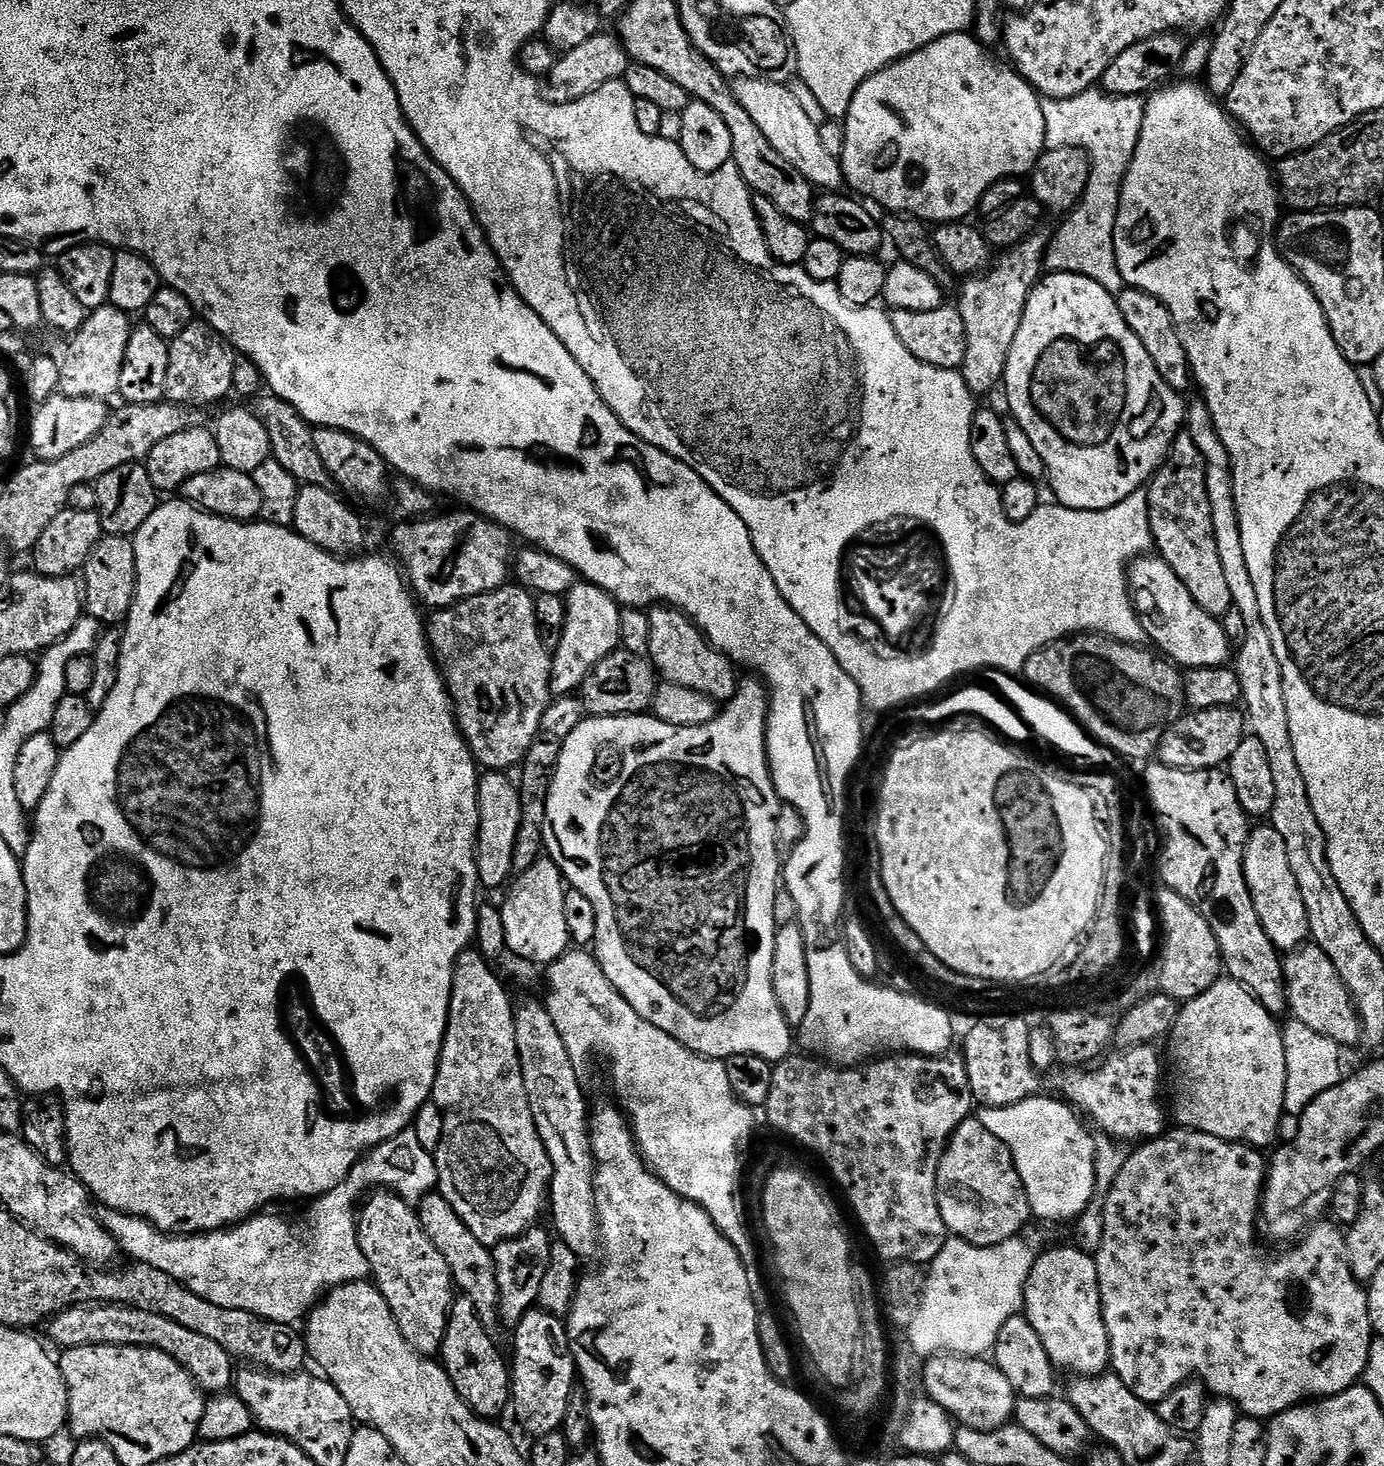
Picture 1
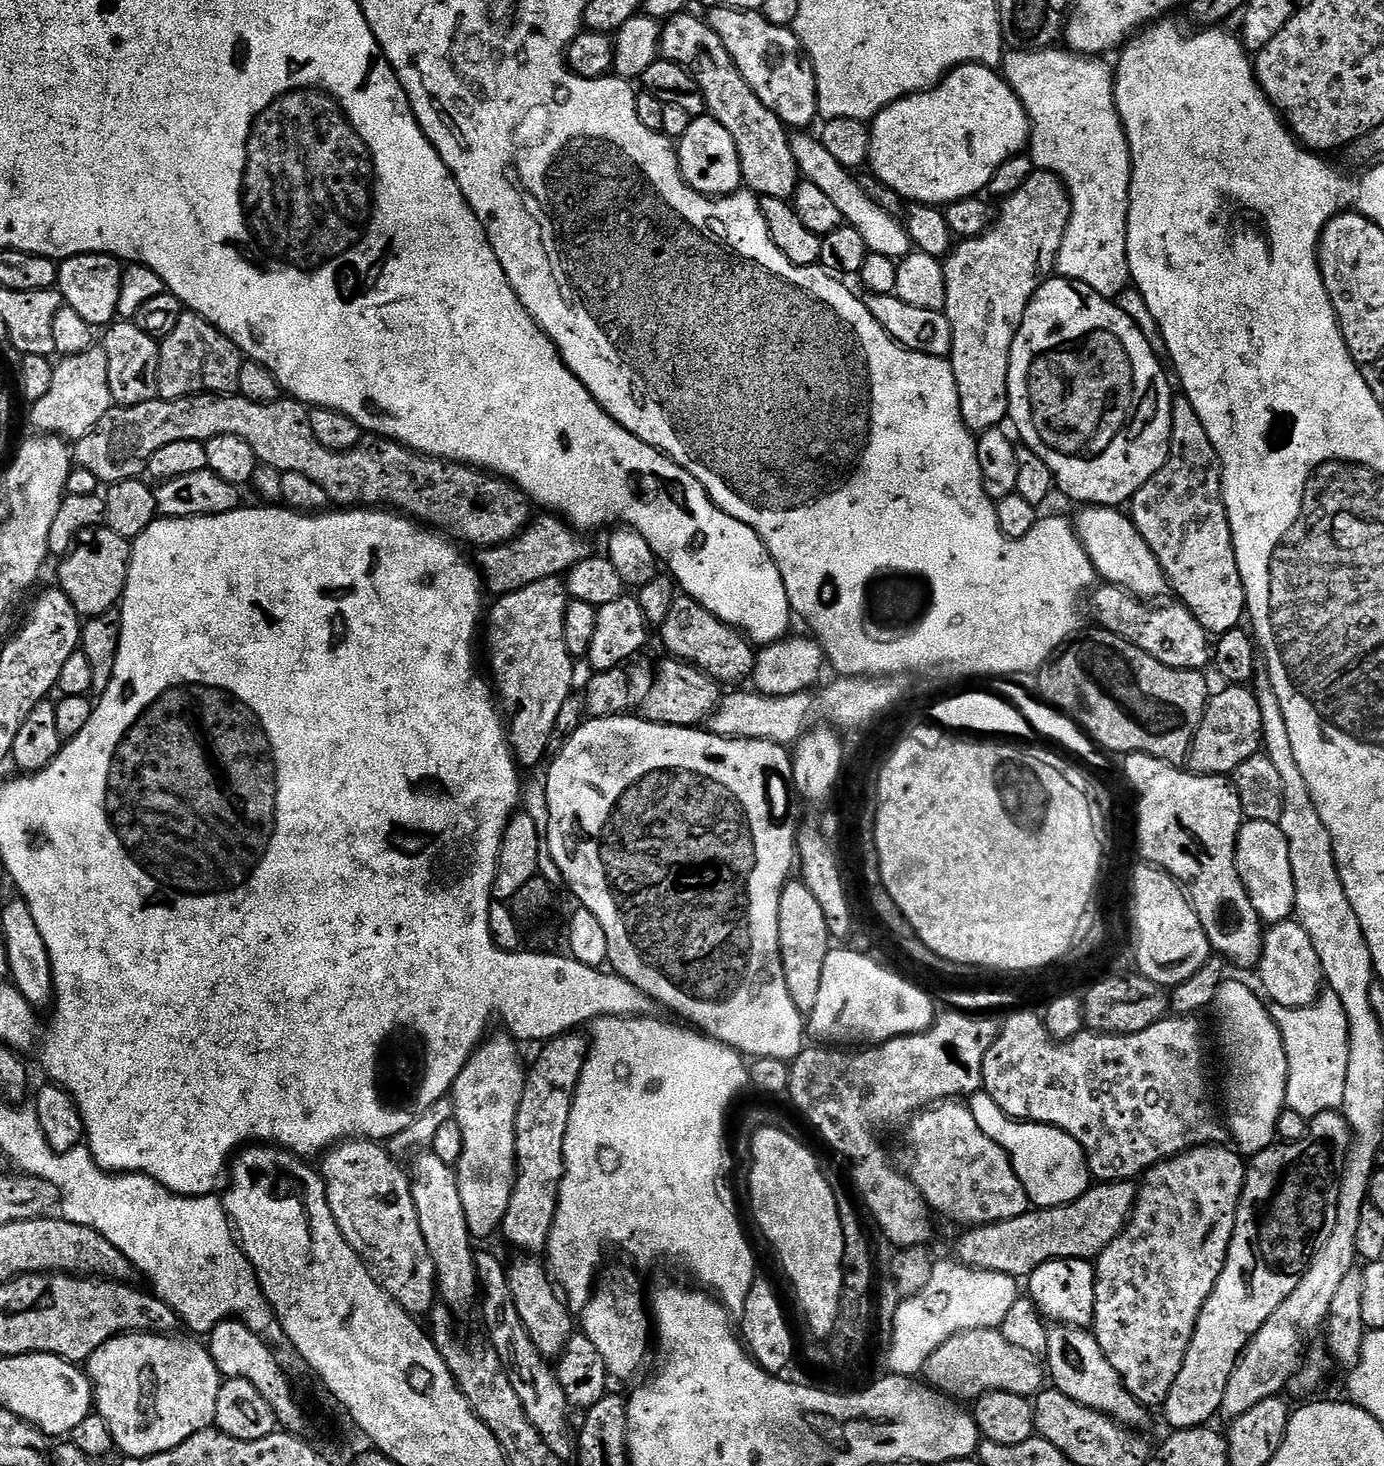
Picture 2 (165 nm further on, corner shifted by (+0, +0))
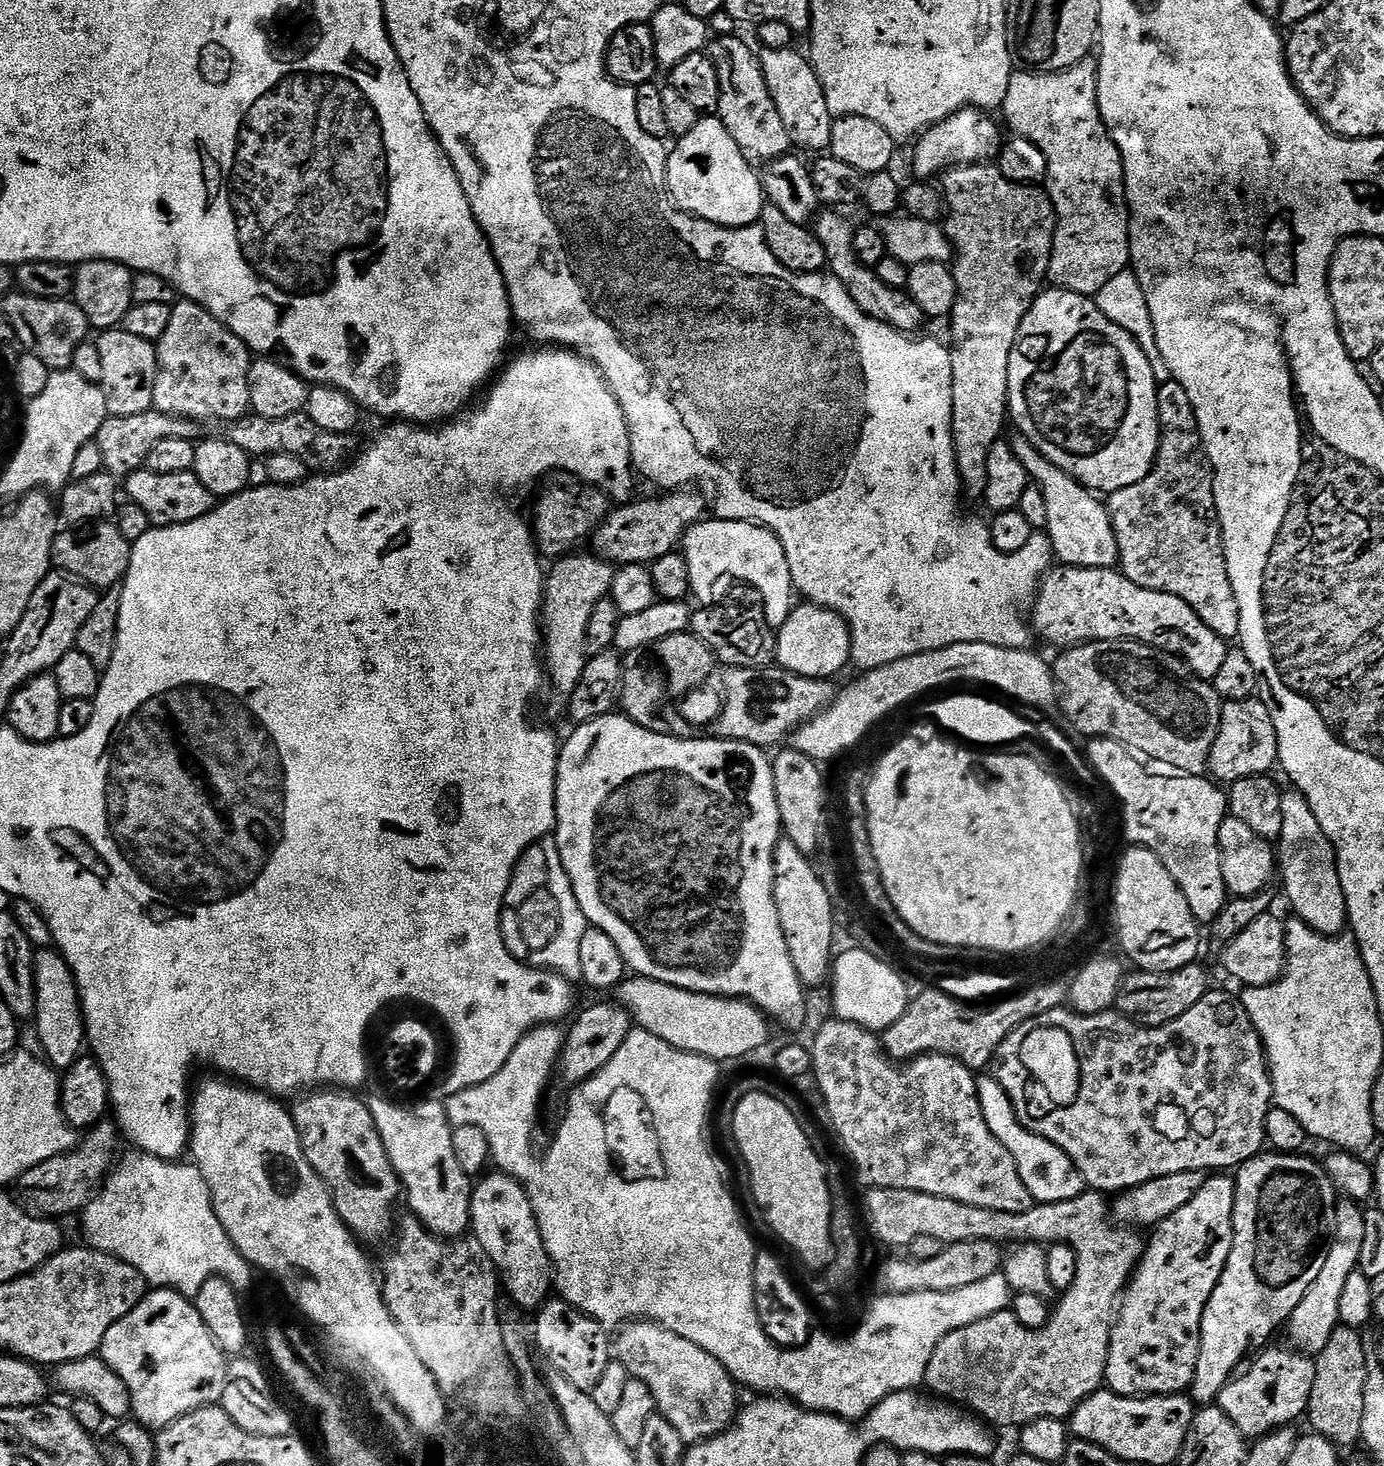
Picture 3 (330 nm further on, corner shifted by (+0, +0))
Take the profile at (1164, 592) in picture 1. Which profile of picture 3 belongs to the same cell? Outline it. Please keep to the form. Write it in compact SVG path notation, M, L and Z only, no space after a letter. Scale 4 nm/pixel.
M1017 435L1015 439L1011 446L1018 462L1026 466L1029 481L1037 484L1046 498L1046 535L1052 543L1055 559L1073 568L1116 568L1120 551L1107 507L1101 501L1099 504L1096 501L1099 499L1073 476L1051 464L1025 436Z

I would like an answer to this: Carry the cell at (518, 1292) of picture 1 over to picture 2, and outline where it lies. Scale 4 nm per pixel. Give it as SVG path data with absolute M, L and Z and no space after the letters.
M580 1030L563 1032L561 1036L547 1041L536 1056L532 1068L527 1069L522 1090L522 1102L518 1102L518 1114L514 1122L516 1139L516 1181L510 1194L510 1206L506 1206L504 1221L499 1231L517 1248L520 1254L540 1254L548 1247L548 1235L554 1226L558 1210L560 1183L564 1177L564 1139L570 1122L570 1110L576 1100L576 1087L582 1074L582 1066L588 1057L589 1037Z

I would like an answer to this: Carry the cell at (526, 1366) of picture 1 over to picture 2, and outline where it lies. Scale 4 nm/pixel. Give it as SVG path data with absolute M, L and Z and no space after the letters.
M516 1258L513 1264L507 1265L510 1290L514 1294L514 1306L518 1306L518 1318L526 1326L526 1334L538 1346L545 1358L559 1357L574 1331L574 1316L569 1312L567 1303L562 1299L549 1269L536 1258Z

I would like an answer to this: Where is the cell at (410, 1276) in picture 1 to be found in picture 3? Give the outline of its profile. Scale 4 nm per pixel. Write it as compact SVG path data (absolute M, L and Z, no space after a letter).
M312 1090L301 1095L296 1102L296 1105L291 1105L290 1111L298 1130L298 1138L302 1142L304 1157L327 1186L340 1220L353 1237L361 1241L382 1239L391 1228L393 1231L392 1203L395 1202L396 1195L401 1195L402 1185L386 1154L386 1146L382 1146L382 1138L374 1126L374 1118L367 1103L363 1099L360 1101L356 1094L348 1090Z

